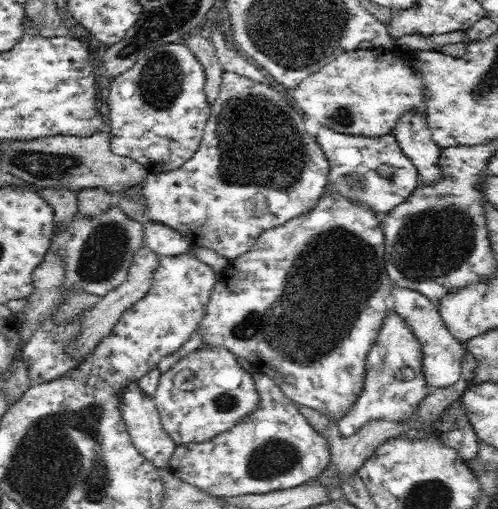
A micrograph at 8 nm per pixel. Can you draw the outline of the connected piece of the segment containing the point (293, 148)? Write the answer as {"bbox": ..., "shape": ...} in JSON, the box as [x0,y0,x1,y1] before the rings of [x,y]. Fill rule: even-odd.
{"bbox":[120,72,329,260],"shape":[[[224,72],[220,84],[220,93],[212,102],[211,118],[207,121],[204,128],[203,140],[195,151],[195,154],[188,161],[179,165],[179,168],[158,173],[149,171],[148,175],[139,184],[131,185],[131,188],[120,192],[121,196],[129,199],[129,201],[135,201],[135,203],[139,203],[143,207],[144,222],[160,223],[165,225],[165,227],[174,229],[195,247],[208,248],[217,252],[220,256],[226,257],[228,260],[238,258],[240,255],[245,254],[245,252],[249,252],[255,244],[259,233],[271,228],[278,228],[283,224],[289,223],[292,219],[299,219],[307,215],[319,203],[319,200],[328,191],[329,187],[328,160],[325,158],[323,151],[320,150],[316,138],[307,133],[302,111],[298,110],[292,103],[289,104],[289,100],[285,100],[285,98],[288,97],[281,92],[277,92],[267,82],[259,84],[258,82],[251,82],[249,79],[244,78],[244,76],[239,76],[232,72]]]}

